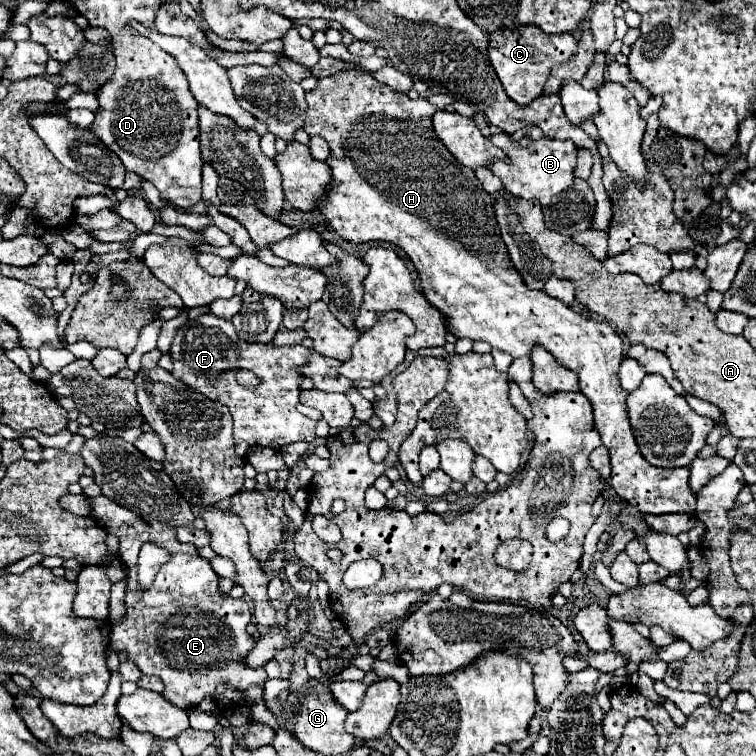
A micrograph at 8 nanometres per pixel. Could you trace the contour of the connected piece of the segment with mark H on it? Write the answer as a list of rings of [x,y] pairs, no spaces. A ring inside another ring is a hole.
[[[343,71],[343,73],[337,73],[337,75],[331,75],[331,77],[325,77],[325,79],[319,79],[317,87],[313,91],[307,93],[307,121],[305,121],[305,131],[309,135],[319,135],[323,137],[329,147],[331,147],[331,155],[329,155],[329,161],[327,165],[331,167],[333,171],[333,181],[329,185],[329,191],[327,191],[327,203],[321,207],[323,215],[329,219],[331,227],[347,241],[351,243],[365,243],[365,241],[389,241],[389,243],[395,243],[399,245],[407,255],[409,259],[413,261],[419,277],[421,277],[421,289],[425,293],[425,297],[429,299],[431,305],[435,305],[437,309],[443,311],[443,315],[447,317],[449,321],[449,333],[453,333],[455,337],[465,337],[465,339],[471,339],[471,341],[485,341],[489,343],[491,347],[511,355],[513,359],[519,359],[519,357],[529,357],[531,355],[531,349],[535,345],[541,345],[543,349],[547,349],[555,361],[567,369],[571,369],[577,377],[579,377],[579,385],[581,385],[581,391],[583,395],[591,401],[593,405],[593,417],[595,417],[595,427],[601,435],[601,441],[603,445],[609,449],[611,453],[611,487],[615,489],[615,493],[627,501],[629,505],[633,505],[639,513],[651,513],[651,515],[663,515],[663,513],[673,513],[673,511],[687,511],[687,513],[693,513],[695,511],[695,493],[691,491],[689,487],[689,467],[681,467],[681,469],[661,469],[661,467],[653,467],[649,465],[643,455],[637,451],[637,443],[635,443],[635,437],[633,437],[633,431],[631,431],[631,425],[629,425],[629,419],[627,419],[627,409],[625,409],[625,389],[621,389],[619,385],[619,363],[623,361],[623,341],[619,337],[619,333],[615,331],[615,327],[611,327],[609,323],[601,323],[601,321],[595,321],[595,319],[587,319],[585,315],[581,313],[575,313],[569,305],[557,301],[555,297],[547,295],[543,289],[537,291],[537,289],[529,289],[525,285],[525,281],[521,279],[521,273],[513,267],[511,259],[509,259],[509,253],[507,253],[507,247],[501,239],[501,231],[499,231],[499,225],[497,225],[497,219],[495,219],[495,211],[493,211],[493,201],[489,197],[489,193],[483,189],[483,185],[479,183],[479,179],[475,177],[473,169],[469,167],[463,167],[461,163],[455,161],[455,157],[447,151],[447,147],[439,141],[439,137],[435,135],[433,131],[433,125],[431,125],[431,117],[433,113],[437,111],[435,105],[431,105],[427,99],[419,97],[417,101],[411,101],[407,95],[399,95],[395,91],[391,91],[387,85],[379,83],[377,79],[373,79],[369,73],[355,73],[355,71]]]

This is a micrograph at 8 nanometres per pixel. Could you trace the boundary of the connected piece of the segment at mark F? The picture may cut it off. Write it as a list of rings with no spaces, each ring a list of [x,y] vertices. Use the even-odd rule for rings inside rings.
[[[213,313],[189,319],[177,329],[177,335],[169,351],[173,359],[171,375],[183,381],[187,387],[203,393],[205,397],[227,405],[233,417],[235,453],[247,457],[253,447],[281,449],[295,441],[315,439],[315,421],[301,415],[295,407],[301,393],[301,367],[309,361],[309,349],[303,345],[295,347],[273,347],[271,343],[247,343],[241,341],[231,321],[221,321]],[[239,369],[253,371],[259,377],[257,387],[241,387],[235,381]]]

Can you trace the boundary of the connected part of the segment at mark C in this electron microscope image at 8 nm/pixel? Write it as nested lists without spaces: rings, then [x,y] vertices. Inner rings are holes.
[[[525,25],[521,29],[503,29],[501,33],[489,35],[489,59],[505,89],[505,93],[517,105],[529,105],[541,95],[541,89],[553,69],[553,63],[565,63],[579,49],[577,39],[571,33],[547,35],[535,25]]]

